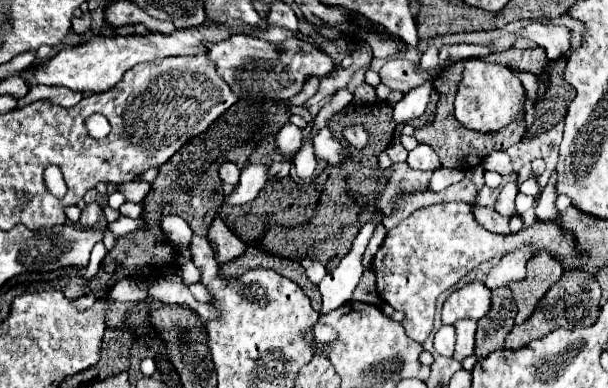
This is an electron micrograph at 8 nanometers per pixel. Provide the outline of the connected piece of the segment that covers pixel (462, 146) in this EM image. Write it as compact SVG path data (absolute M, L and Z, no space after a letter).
M458 63L446 67L444 73L440 73L438 79L434 79L434 87L440 91L436 117L434 117L432 123L426 123L424 127L418 127L414 137L418 139L418 143L430 145L438 153L442 167L454 167L454 169L462 169L462 171L474 169L492 151L508 149L510 145L518 143L524 137L524 133L526 133L526 123L524 121L514 121L508 127L504 127L502 131L498 131L498 133L480 133L480 131L470 131L470 129L462 127L454 119L452 107L454 107L454 97L456 97L456 89L458 89Z

